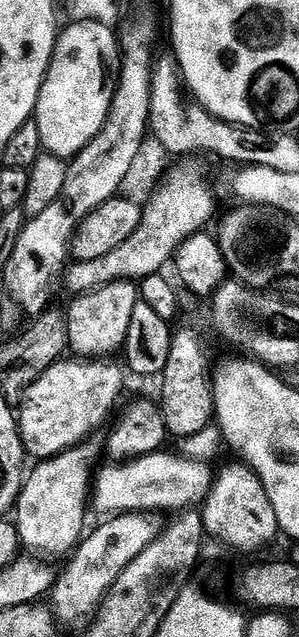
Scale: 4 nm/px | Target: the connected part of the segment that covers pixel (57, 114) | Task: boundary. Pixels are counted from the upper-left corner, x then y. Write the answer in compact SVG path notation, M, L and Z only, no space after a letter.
M75 21L59 30L52 62L42 83L34 119L47 152L75 159L104 129L120 72L120 43L110 26Z

